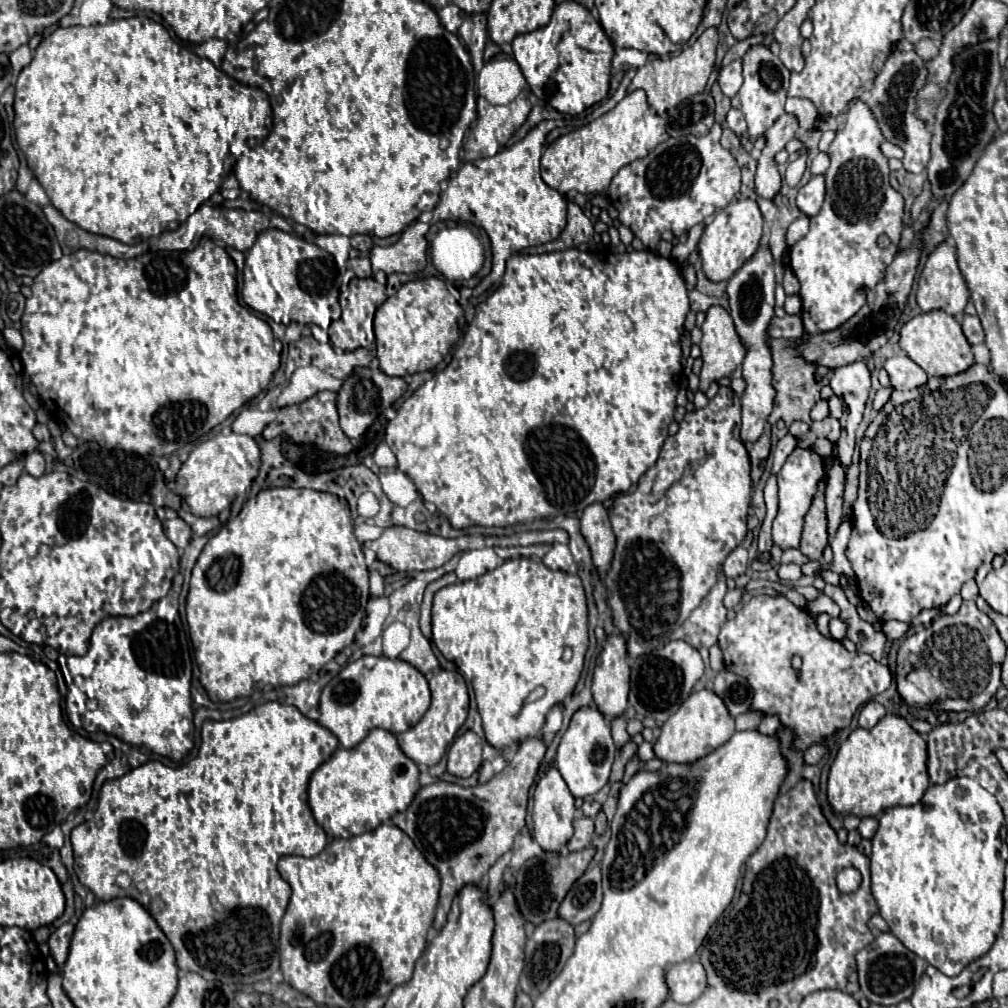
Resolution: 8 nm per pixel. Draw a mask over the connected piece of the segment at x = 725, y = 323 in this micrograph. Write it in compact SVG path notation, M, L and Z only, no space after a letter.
M714 305L706 311L702 333L700 349L704 365L700 373L700 391L706 393L710 383L722 377L730 377L730 373L742 365L746 347L736 333L730 313L720 305Z

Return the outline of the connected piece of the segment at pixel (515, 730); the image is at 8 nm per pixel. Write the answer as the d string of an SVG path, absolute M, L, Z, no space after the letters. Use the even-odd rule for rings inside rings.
M524 557L508 559L478 579L446 585L434 595L432 641L446 659L456 663L465 680L471 683L486 739L494 749L502 751L512 741L536 735L544 725L546 713L574 691L588 649L586 615L586 597L580 577L552 571L542 561ZM536 687L544 687L546 693L540 699L528 701Z

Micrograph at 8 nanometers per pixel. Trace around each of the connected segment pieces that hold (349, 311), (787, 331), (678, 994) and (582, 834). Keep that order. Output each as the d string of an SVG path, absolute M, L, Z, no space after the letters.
M354 277L347 289L341 292L339 296L339 304L342 310L341 317L339 320L333 321L328 329L329 340L332 345L344 351L354 351L359 347L369 349L375 341L373 320L376 309L387 297L385 285L378 283L376 279L372 279L372 277L366 277L366 279Z
M774 315L770 319L770 325L768 325L768 335L770 337L796 339L796 337L800 337L800 333L804 333L800 315L784 315L784 317Z
M682 961L668 971L666 983L676 1003L692 1003L706 989L706 973L700 961Z
M578 815L574 819L574 835L566 843L568 851L580 851L580 849L588 847L592 843L592 835L594 835L594 819Z

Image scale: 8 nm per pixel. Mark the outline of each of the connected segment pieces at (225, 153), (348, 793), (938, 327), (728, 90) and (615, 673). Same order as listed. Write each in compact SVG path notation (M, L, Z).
M130 17L130 19L112 19L104 25L90 25L90 27L58 27L52 35L44 37L38 49L34 51L34 59L28 67L24 67L18 75L16 81L16 99L14 99L14 131L16 131L16 141L26 155L26 160L30 171L42 185L42 175L44 175L44 191L50 197L52 205L72 223L82 227L88 233L104 235L118 239L126 245L136 245L140 241L146 241L150 237L158 237L168 229L176 229L176 225L184 223L188 215L192 215L204 201L208 201L216 189L222 187L222 181L228 175L228 169L234 167L238 148L250 148L242 141L228 141L220 139L218 127L264 127L264 137L272 131L272 109L268 95L258 89L250 87L244 83L238 83L236 79L228 77L222 69L214 67L208 59L198 57L196 53L178 47L176 41L168 35L168 31L160 25L154 23L148 17Z
M372 729L356 747L338 747L332 757L312 773L308 805L328 837L352 837L376 829L398 811L406 811L418 789L416 763L402 753L390 731Z
M930 311L930 313L920 313L918 317L912 317L900 331L900 347L930 377L958 375L976 363L972 349L970 349L970 343L962 333L960 323L944 311Z
M736 59L728 67L724 67L718 75L718 83L722 87L722 93L732 99L742 87L742 59Z
M620 633L608 635L604 649L596 659L592 679L594 703L608 719L624 713L628 705L630 667L626 659L626 639Z

